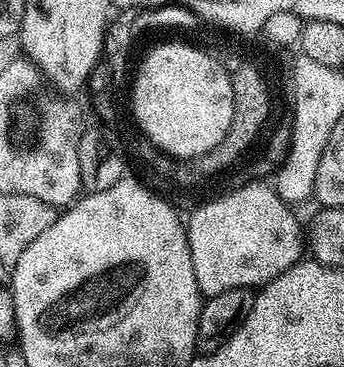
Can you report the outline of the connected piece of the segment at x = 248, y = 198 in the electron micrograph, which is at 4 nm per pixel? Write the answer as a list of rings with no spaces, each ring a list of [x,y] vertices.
[[[256,181],[236,186],[228,195],[201,204],[192,213],[191,220],[189,218],[186,220],[189,253],[193,261],[193,277],[197,277],[200,295],[210,297],[225,289],[238,287],[258,289],[304,258],[304,228],[302,226],[299,228],[299,219],[291,212],[294,210],[284,203],[283,198],[275,192],[274,186],[267,184],[266,187],[265,184],[267,183]]]

